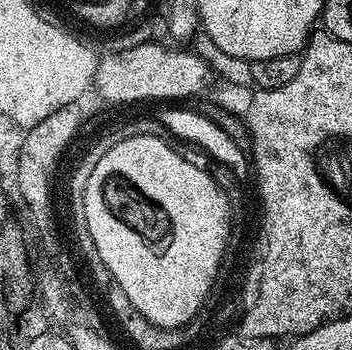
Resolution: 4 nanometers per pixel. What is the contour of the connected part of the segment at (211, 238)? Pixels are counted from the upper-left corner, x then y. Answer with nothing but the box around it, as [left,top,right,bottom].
[84,136,233,326]

